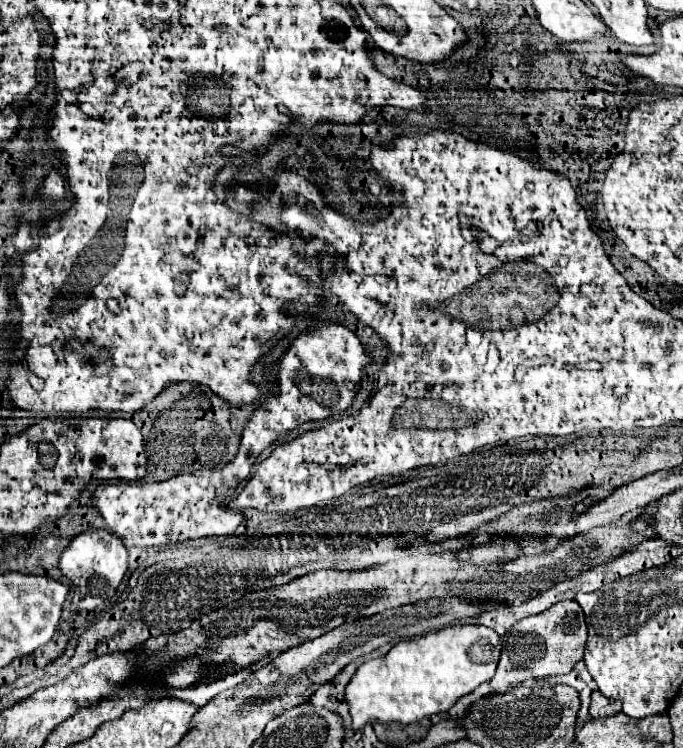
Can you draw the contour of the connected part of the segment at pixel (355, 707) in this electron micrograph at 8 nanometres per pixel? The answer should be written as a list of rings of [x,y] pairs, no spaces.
[[[481,624],[445,626],[439,632],[429,632],[411,640],[397,642],[385,656],[369,660],[357,668],[349,684],[345,686],[345,702],[349,704],[351,728],[357,732],[369,722],[399,722],[417,724],[419,720],[437,712],[449,712],[449,708],[483,682],[489,682],[495,674],[501,654],[501,640],[495,630]]]

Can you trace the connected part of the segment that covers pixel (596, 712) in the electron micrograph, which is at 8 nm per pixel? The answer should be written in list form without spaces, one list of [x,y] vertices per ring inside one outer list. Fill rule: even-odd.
[[[595,690],[591,694],[591,704],[589,704],[589,714],[593,718],[601,718],[601,716],[613,716],[621,712],[621,706],[619,706],[619,700],[611,700],[611,698],[605,698],[603,694],[599,694],[599,690]]]

